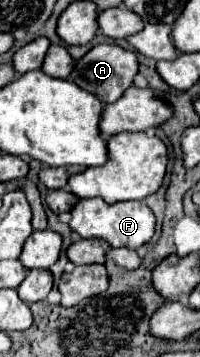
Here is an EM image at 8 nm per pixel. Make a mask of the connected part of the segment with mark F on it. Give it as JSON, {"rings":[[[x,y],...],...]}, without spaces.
{"rings":[[[100,197],[96,199],[80,199],[74,209],[70,211],[72,219],[70,219],[70,229],[76,231],[80,237],[88,239],[88,237],[98,237],[104,239],[110,247],[130,247],[130,249],[138,249],[140,245],[148,243],[150,237],[154,235],[154,225],[156,219],[152,215],[152,211],[148,209],[146,203],[142,201],[126,201],[126,203],[114,203],[108,205],[104,203]]]}

